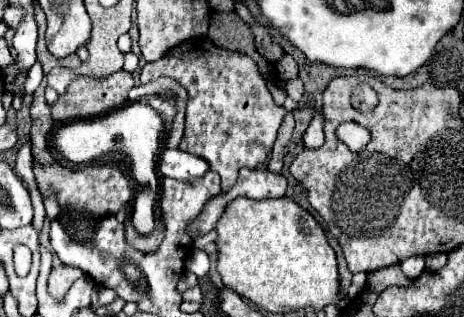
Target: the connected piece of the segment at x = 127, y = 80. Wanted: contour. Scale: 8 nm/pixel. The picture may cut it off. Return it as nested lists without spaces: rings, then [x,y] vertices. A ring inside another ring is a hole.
[[[118,71],[102,81],[78,77],[72,81],[70,91],[52,105],[52,119],[66,121],[108,113],[126,103],[126,95],[132,87],[134,77],[128,71]]]

